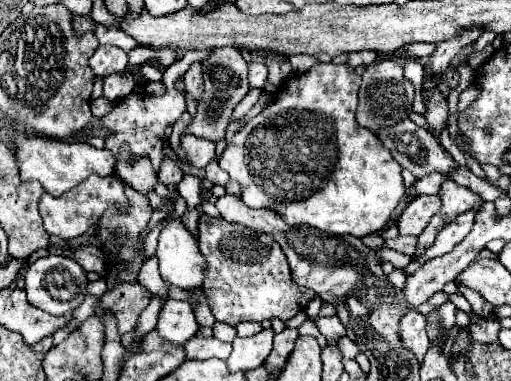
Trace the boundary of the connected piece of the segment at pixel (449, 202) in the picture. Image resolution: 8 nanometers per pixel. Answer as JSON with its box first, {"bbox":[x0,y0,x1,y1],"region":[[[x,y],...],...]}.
{"bbox":[412,179,482,259],"region":[[[444,179],[438,195],[440,195],[440,211],[430,219],[428,227],[418,235],[418,247],[416,247],[416,253],[412,255],[412,259],[416,259],[416,255],[422,249],[428,249],[434,243],[440,227],[454,221],[456,215],[460,215],[468,209],[480,207],[480,201],[482,201],[476,193],[458,185],[454,179]]]}

